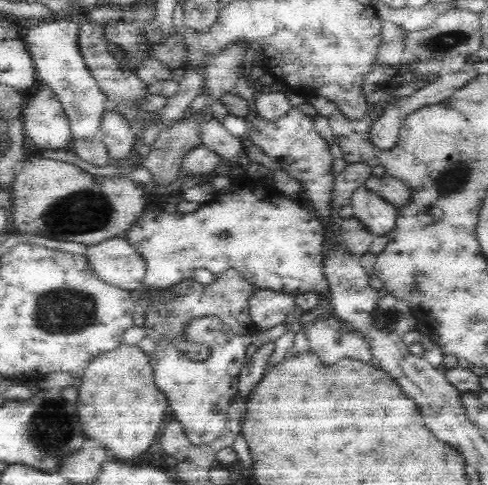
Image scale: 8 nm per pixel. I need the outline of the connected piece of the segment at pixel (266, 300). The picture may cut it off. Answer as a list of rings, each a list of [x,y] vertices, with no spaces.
[[[257,289],[248,299],[249,315],[259,332],[283,324],[295,305],[295,295],[268,289]]]

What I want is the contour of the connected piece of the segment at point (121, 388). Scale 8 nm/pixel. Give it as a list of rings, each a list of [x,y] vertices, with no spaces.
[[[119,344],[109,351],[100,351],[86,366],[82,384],[78,387],[78,396],[75,412],[78,412],[78,419],[82,420],[82,428],[86,426],[86,434],[90,434],[90,440],[98,440],[102,446],[112,452],[110,456],[116,456],[114,460],[134,460],[140,454],[144,454],[156,436],[162,430],[162,422],[166,416],[168,401],[155,383],[153,365],[150,364],[148,356],[138,346]]]

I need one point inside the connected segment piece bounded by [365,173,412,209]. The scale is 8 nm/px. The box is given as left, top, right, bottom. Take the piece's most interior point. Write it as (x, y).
(391, 189)

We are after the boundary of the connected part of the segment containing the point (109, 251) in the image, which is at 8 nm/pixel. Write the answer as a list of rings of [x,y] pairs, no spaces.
[[[123,237],[91,245],[85,257],[102,282],[129,291],[143,286],[146,268],[144,257]]]

